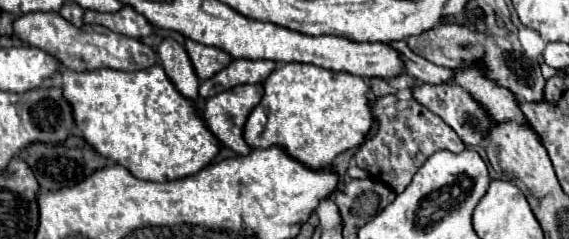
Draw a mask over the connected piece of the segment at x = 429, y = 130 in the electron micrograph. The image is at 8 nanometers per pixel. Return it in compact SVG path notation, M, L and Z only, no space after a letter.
M386 95L382 99L372 101L372 107L380 127L372 139L366 139L360 145L356 153L356 165L370 171L372 179L388 185L394 193L400 193L408 187L412 175L416 175L416 171L420 169L420 165L424 165L424 159L428 159L428 155L440 149L450 149L454 153L466 149L466 145L460 141L460 137L452 131L450 125L446 125L436 113L416 103L414 99L402 101L394 95Z

